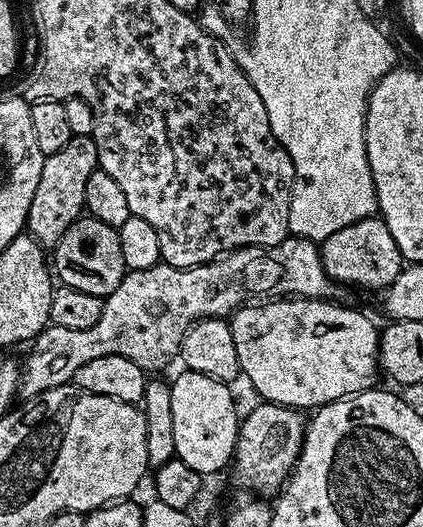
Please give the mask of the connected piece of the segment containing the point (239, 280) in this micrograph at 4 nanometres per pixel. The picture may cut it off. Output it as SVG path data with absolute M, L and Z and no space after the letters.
M287 236L279 244L274 246L241 246L238 250L231 250L221 255L219 258L213 259L212 262L205 262L202 266L167 266L158 264L151 268L143 268L142 270L131 270L126 273L125 278L119 284L119 288L115 288L115 292L111 292L108 298L104 299L105 307L99 316L99 320L95 320L95 324L91 324L91 328L86 330L76 330L75 328L63 328L62 326L54 326L52 324L45 327L40 334L37 335L35 341L32 343L29 355L25 358L25 366L20 367L19 370L19 390L23 395L26 394L29 400L36 399L38 396L44 395L47 390L57 390L61 388L64 382L72 383L77 376L77 370L83 364L87 364L87 360L95 360L99 356L107 356L108 354L118 354L119 356L127 356L127 360L131 360L135 364L139 364L139 368L146 372L161 372L165 365L168 364L172 358L176 359L181 353L181 345L187 336L187 332L194 326L195 323L200 322L202 318L223 318L228 319L230 316L237 313L242 306L250 304L260 304L270 300L279 298L319 298L324 299L325 294L329 290L331 278L325 272L325 261L321 258L320 245L311 238L298 238L296 236Z

